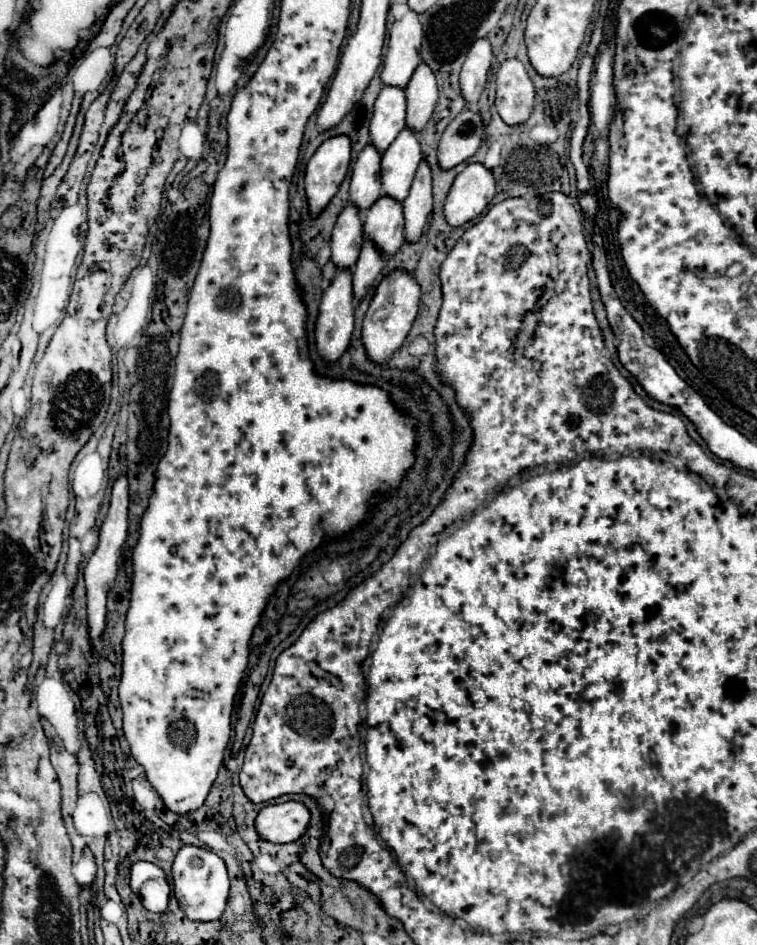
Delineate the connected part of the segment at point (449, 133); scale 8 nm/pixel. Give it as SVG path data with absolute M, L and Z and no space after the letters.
M463 109L445 129L439 141L439 165L451 169L469 159L483 139L483 117L477 111Z

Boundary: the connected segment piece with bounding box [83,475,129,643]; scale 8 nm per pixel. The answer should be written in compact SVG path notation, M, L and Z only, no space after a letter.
M119 475L119 479L113 485L113 495L111 495L111 507L109 513L101 525L99 531L99 545L95 549L95 553L91 555L83 575L85 575L85 585L87 585L87 619L89 619L89 627L91 627L91 641L97 643L103 629L105 629L105 601L107 601L107 593L113 587L115 575L117 575L117 561L119 561L119 549L127 539L127 505L129 505L129 481L127 475Z

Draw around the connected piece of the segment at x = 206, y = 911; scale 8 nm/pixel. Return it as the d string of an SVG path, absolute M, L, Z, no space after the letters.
M185 845L179 849L175 863L173 863L173 893L179 901L179 907L185 911L185 915L193 921L215 921L221 917L227 905L229 897L229 877L225 861L197 845Z

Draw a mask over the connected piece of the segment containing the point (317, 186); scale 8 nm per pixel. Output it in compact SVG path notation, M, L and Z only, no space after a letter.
M347 135L329 137L327 141L323 141L317 147L317 151L313 153L313 157L309 159L307 169L305 169L305 191L307 191L309 209L311 209L313 217L319 215L323 211L323 207L329 203L329 199L337 193L341 181L347 175L349 161L351 161L351 143L347 143Z

